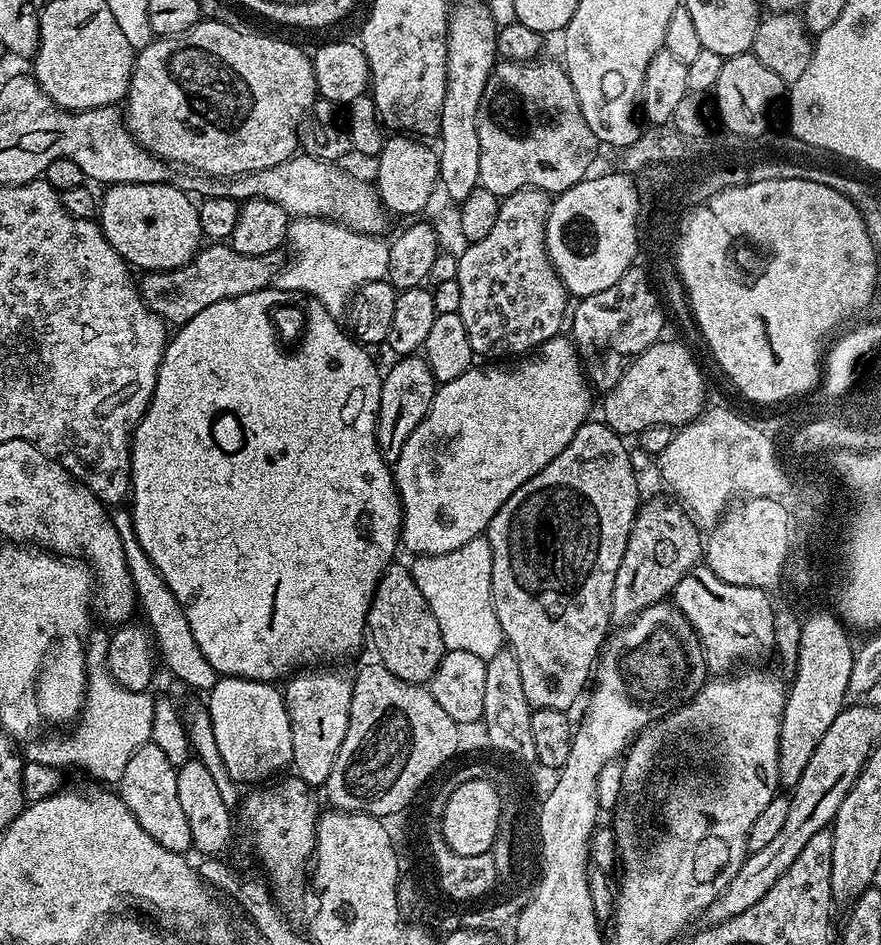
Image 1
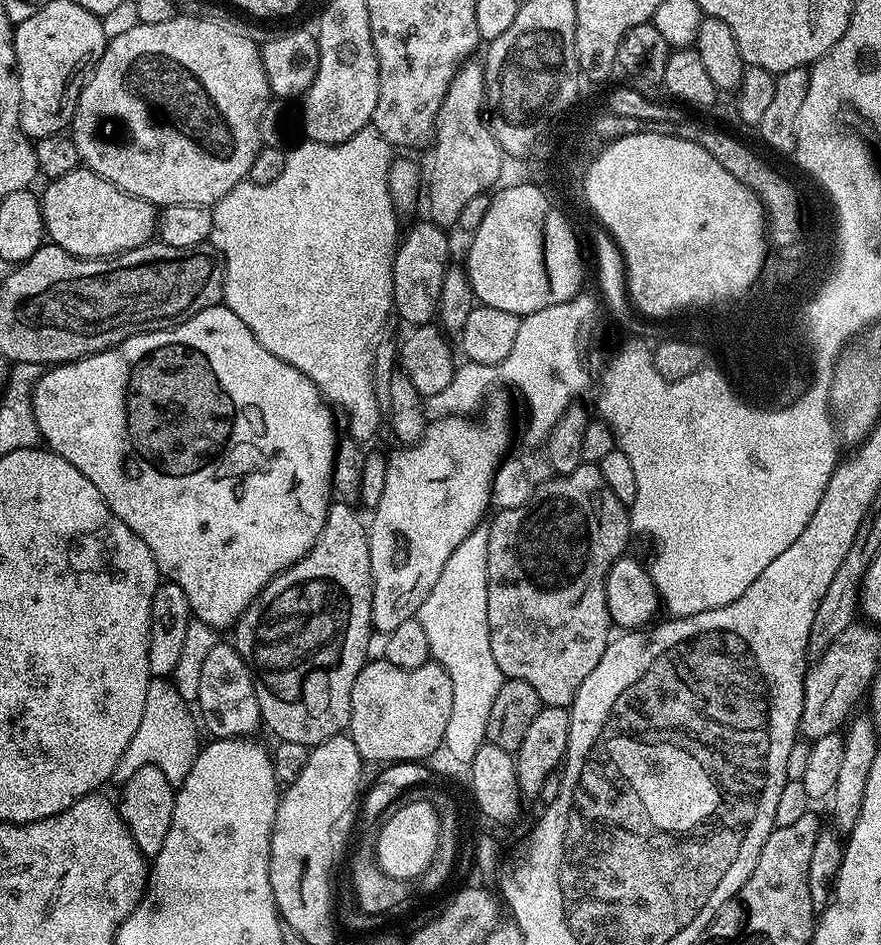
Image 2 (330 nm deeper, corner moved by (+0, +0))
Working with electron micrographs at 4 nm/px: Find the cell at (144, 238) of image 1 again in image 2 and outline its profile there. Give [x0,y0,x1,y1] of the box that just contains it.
[40,166,157,260]

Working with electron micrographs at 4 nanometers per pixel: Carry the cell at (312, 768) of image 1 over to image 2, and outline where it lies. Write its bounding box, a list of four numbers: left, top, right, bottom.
[234,502,374,746]

